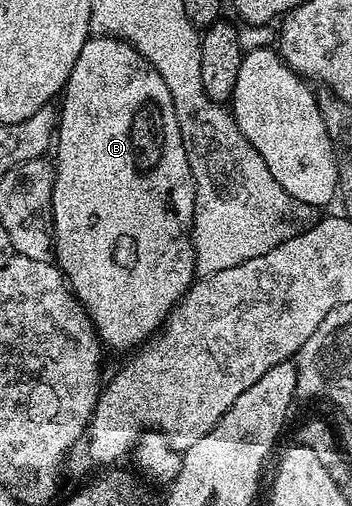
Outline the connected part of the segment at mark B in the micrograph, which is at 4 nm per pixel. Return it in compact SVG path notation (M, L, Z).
M105 35L91 36L84 43L76 63L72 67L66 88L61 94L60 116L57 118L56 149L58 161L53 162L54 190L52 191L52 211L54 212L54 251L53 260L66 277L66 282L74 291L78 302L86 308L94 328L98 331L98 340L107 350L130 349L134 351L150 340L166 322L166 317L178 301L189 291L196 280L194 268L194 180L188 167L188 155L176 123L176 111L172 107L172 95L168 95L168 83L151 69L150 64L142 58L132 45L120 37Z

